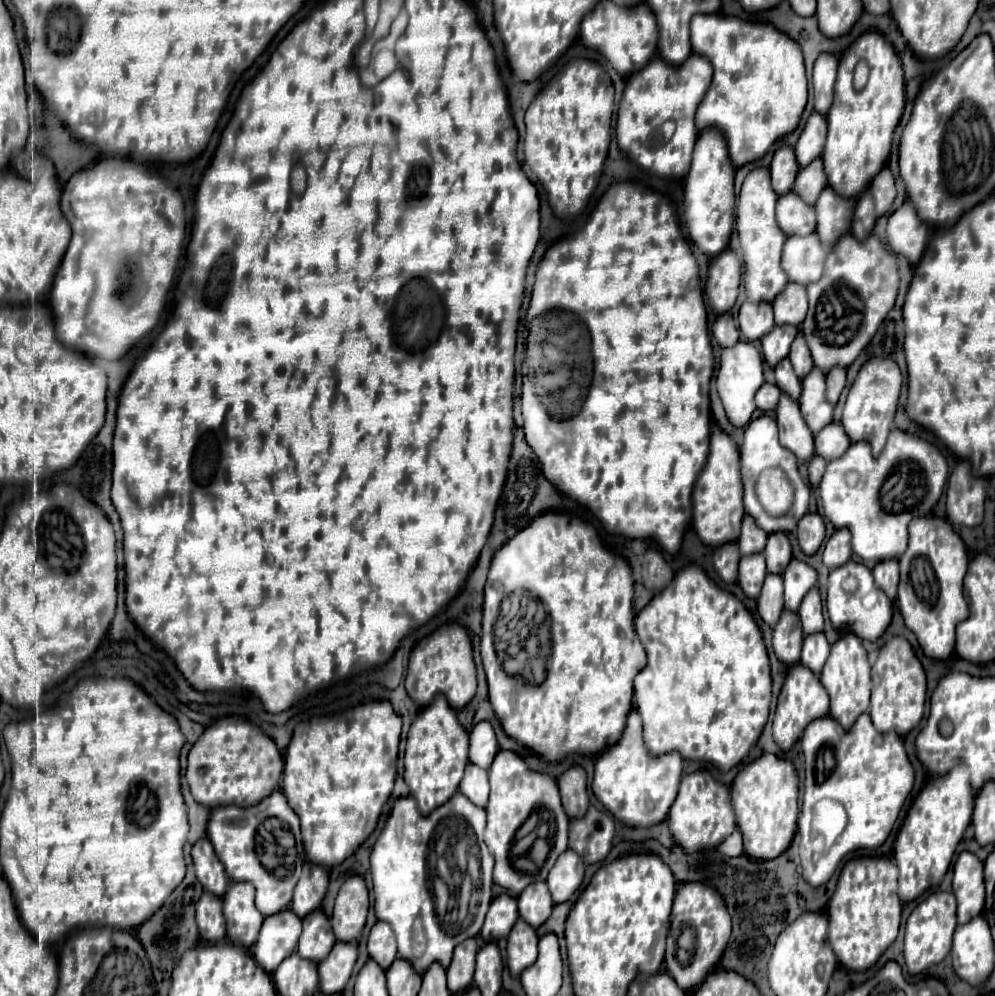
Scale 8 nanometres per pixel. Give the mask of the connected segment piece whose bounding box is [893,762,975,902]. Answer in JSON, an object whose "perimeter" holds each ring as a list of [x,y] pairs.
{"perimeter":[[[955,762],[955,768],[945,776],[929,778],[927,786],[915,798],[909,814],[897,834],[893,858],[899,868],[899,898],[901,902],[913,902],[929,888],[937,886],[949,870],[951,858],[963,832],[967,830],[973,814],[973,790],[969,786],[969,770],[963,762]]]}

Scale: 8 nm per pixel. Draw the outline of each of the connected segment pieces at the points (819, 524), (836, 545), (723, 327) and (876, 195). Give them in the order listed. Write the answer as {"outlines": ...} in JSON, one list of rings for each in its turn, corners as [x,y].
{"outlines":[[[[805,514],[797,524],[797,540],[805,556],[813,556],[825,540],[825,522],[819,514]]],[[[837,530],[825,544],[823,564],[829,568],[837,568],[851,558],[851,538],[849,530]]],[[[721,314],[713,324],[713,336],[723,348],[731,348],[739,342],[739,330],[731,314]]],[[[887,166],[871,182],[871,194],[873,194],[873,200],[875,200],[877,216],[885,216],[889,212],[895,196],[897,196],[893,174],[891,174],[891,170]]]]}

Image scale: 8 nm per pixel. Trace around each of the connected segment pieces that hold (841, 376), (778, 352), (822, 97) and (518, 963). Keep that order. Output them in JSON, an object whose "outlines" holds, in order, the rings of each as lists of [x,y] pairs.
{"outlines":[[[[837,366],[837,370],[831,370],[827,376],[825,376],[825,382],[827,382],[827,390],[825,390],[825,398],[827,402],[831,402],[833,406],[837,404],[839,400],[839,394],[845,386],[845,368]]],[[[775,326],[773,334],[767,334],[761,340],[765,362],[771,368],[775,368],[783,358],[789,356],[789,348],[791,348],[791,344],[793,344],[793,340],[797,336],[799,336],[799,328],[797,326]]],[[[821,54],[813,68],[813,96],[815,96],[815,110],[827,116],[833,94],[835,94],[835,78],[837,78],[839,60],[833,54]]],[[[517,920],[517,926],[513,926],[509,934],[507,944],[507,966],[513,978],[519,978],[525,968],[529,968],[537,960],[537,932],[527,924]]]]}

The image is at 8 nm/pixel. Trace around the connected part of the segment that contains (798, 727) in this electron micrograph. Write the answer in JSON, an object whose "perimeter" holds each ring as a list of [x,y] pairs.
{"perimeter":[[[797,664],[793,666],[793,670],[787,672],[783,690],[779,694],[779,704],[775,710],[775,718],[773,718],[773,740],[775,744],[787,752],[803,734],[805,726],[817,718],[823,718],[829,712],[829,694],[825,694],[825,688],[821,686],[819,678],[815,674],[809,674],[809,670],[805,670],[805,666]]]}

